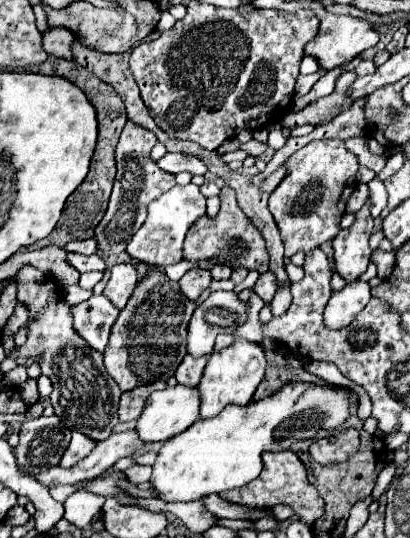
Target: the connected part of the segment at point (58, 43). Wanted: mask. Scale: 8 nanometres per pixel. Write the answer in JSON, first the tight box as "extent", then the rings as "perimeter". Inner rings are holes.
{"extent":[42,28,74,60],"perimeter":[[[52,28],[50,32],[44,34],[42,46],[48,54],[56,54],[56,58],[64,58],[64,60],[74,60],[72,54],[72,44],[74,44],[74,34],[68,32],[66,28]]]}

